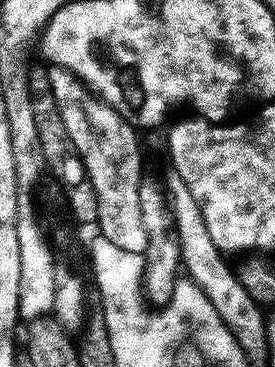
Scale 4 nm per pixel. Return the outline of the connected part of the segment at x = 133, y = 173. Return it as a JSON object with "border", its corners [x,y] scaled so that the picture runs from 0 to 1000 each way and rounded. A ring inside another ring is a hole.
{"border":[[[204,177],[182,180],[175,185],[178,218],[185,221],[185,243],[200,253],[200,275],[215,286],[215,308],[229,308],[229,343],[244,349],[244,365],[258,371],[258,384],[273,395],[273,406],[287,417],[287,428],[302,439],[309,452],[309,466],[324,477],[324,490],[331,504],[345,515],[353,529],[353,545],[360,548],[360,591],[353,594],[349,616],[367,619],[371,654],[382,662],[400,662],[404,668],[433,668],[433,678],[462,678],[462,689],[491,689],[495,695],[524,695],[535,678],[535,624],[520,624],[520,569],[505,559],[505,537],[513,534],[513,501],[520,496],[520,480],[513,480],[513,401],[498,392],[498,368],[484,360],[491,354],[487,338],[465,335],[458,316],[436,302],[422,302],[415,292],[400,292],[396,283],[371,275],[371,270],[353,267],[276,204],[255,199],[236,183],[211,183]]]}

